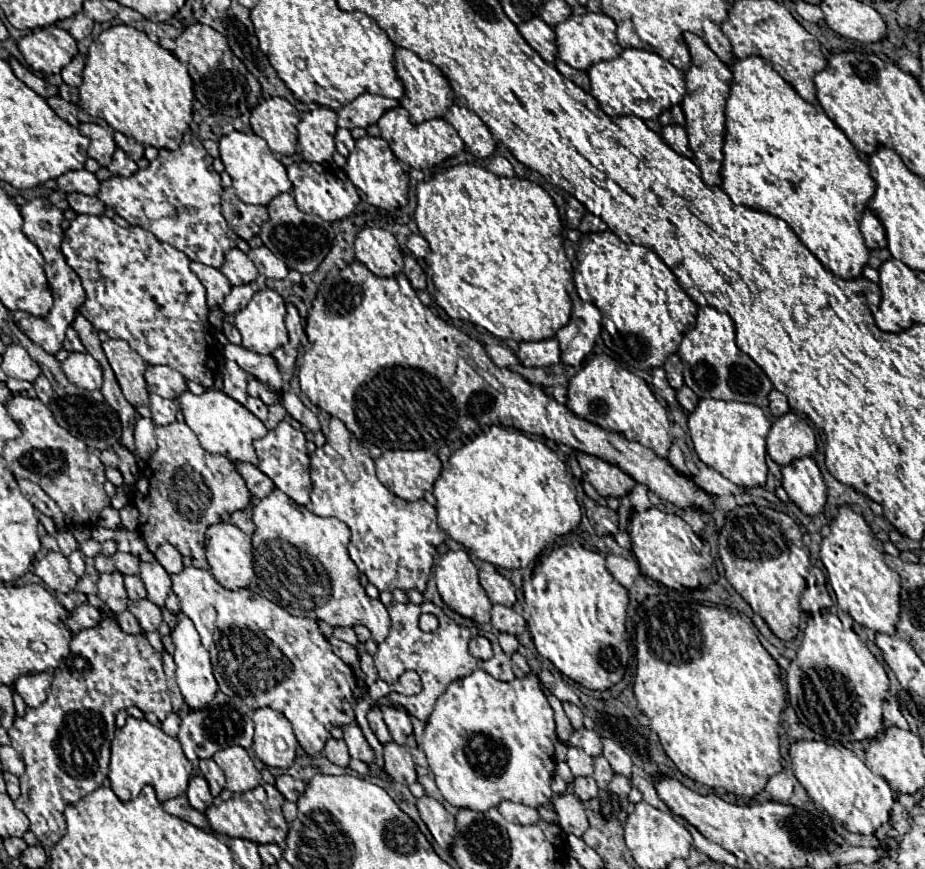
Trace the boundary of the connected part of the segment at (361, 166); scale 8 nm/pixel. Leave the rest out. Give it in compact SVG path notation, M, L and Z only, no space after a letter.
M366 135L362 139L356 139L356 149L348 157L346 175L356 185L356 189L360 189L368 197L366 201L374 207L394 211L394 209L404 207L408 203L406 201L408 173L402 169L402 163L394 157L392 149L388 147L388 143L382 137Z

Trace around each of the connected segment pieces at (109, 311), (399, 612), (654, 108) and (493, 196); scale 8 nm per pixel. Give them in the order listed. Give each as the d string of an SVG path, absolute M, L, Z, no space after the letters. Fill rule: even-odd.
M78 215L64 231L62 253L66 263L78 273L86 291L86 301L80 313L112 339L124 339L148 365L168 365L182 373L184 379L196 381L202 387L212 387L216 359L212 357L212 335L208 333L206 289L190 271L190 259L168 243L158 241L152 233L140 227L120 227L106 215Z
M424 601L420 605L414 605L414 603L392 603L388 607L388 613L390 613L390 619L392 619L392 627L390 627L390 635L386 637L384 643L378 645L378 653L374 655L374 663L376 663L376 669L378 669L378 677L384 679L386 683L396 683L398 677L406 671L406 669L414 669L418 675L420 675L420 681L424 685L424 689L414 695L414 697L406 697L406 695L400 695L400 693L390 693L390 701L398 707L404 707L410 715L414 715L416 719L420 721L426 721L434 709L434 703L436 699L446 691L448 683L458 679L460 675L468 675L476 669L484 669L484 671L490 671L490 675L494 679L500 679L500 681L512 681L514 679L514 673L512 673L512 661L510 657L500 649L498 645L498 639L494 633L484 633L484 637L492 643L492 649L494 649L494 657L490 661L480 661L476 657L470 655L468 651L468 643L470 639L478 637L480 631L476 627L468 629L468 627L460 627L456 625L450 617L444 615L444 611L440 607L436 607L434 603L430 601ZM422 613L434 613L438 617L438 629L432 631L432 633L424 633L420 631L418 627L418 617Z
M624 49L624 53L610 61L600 61L588 69L592 81L592 95L602 111L610 117L636 115L640 119L656 119L662 111L678 105L686 93L684 73L670 61L644 49Z
M459 164L433 175L428 181L418 183L416 187L417 207L414 213L416 225L420 235L430 245L430 255L426 257L426 263L434 275L432 282L436 289L435 302L440 305L452 319L470 321L478 327L484 327L488 333L492 333L498 339L514 339L514 341L542 341L556 335L556 331L564 325L568 325L572 313L572 299L569 292L573 287L572 265L564 255L563 233L564 227L558 209L552 201L552 197L536 183L520 177L498 177L488 169L482 169L474 164Z

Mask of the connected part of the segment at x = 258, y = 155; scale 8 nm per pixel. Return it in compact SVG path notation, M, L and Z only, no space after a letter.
M232 131L230 135L220 137L220 159L226 167L226 173L232 177L232 187L236 195L250 205L268 205L276 195L292 191L292 183L286 175L284 165L270 151L268 143L254 133Z

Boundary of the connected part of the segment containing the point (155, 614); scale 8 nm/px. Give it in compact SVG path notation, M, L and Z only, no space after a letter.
M130 599L128 609L136 615L144 631L158 631L162 623L162 609L158 605L150 603L148 599L136 599L136 601Z

